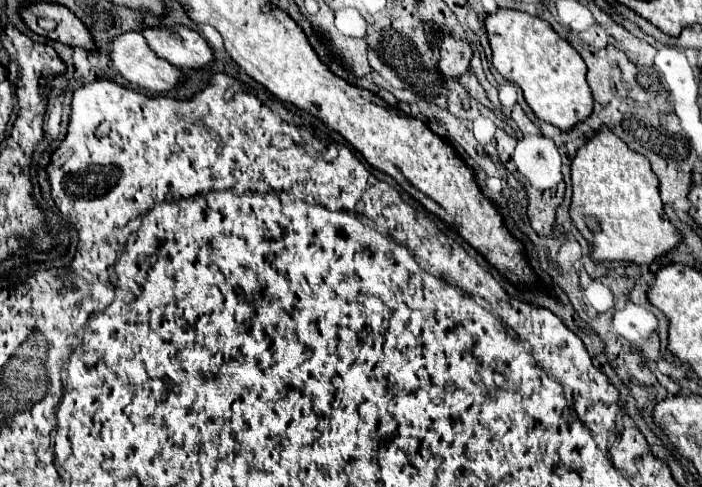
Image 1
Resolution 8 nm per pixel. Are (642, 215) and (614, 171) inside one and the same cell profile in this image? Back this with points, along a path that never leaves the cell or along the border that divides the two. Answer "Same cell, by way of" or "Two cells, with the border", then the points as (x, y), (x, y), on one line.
Same cell, by way of (629, 197)

